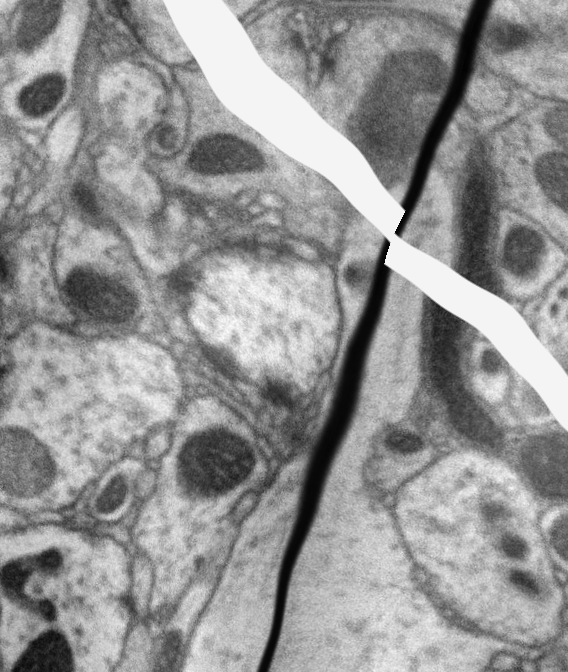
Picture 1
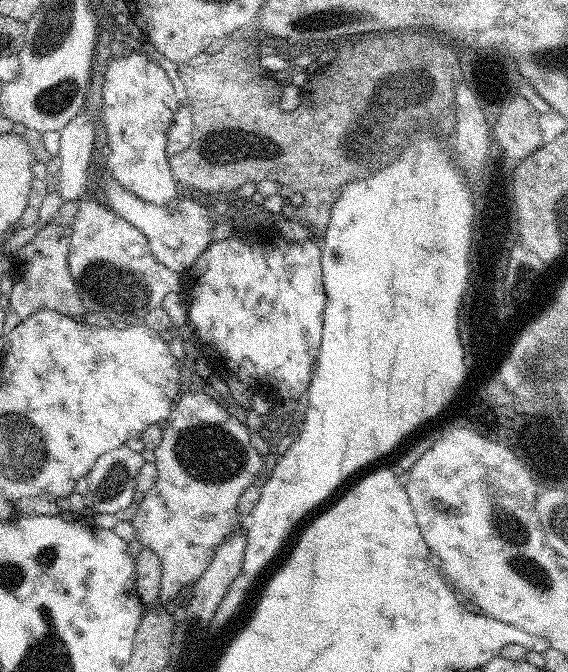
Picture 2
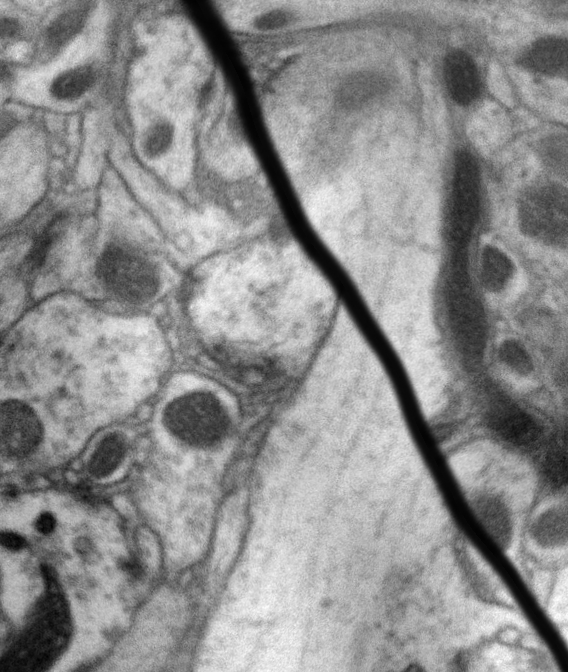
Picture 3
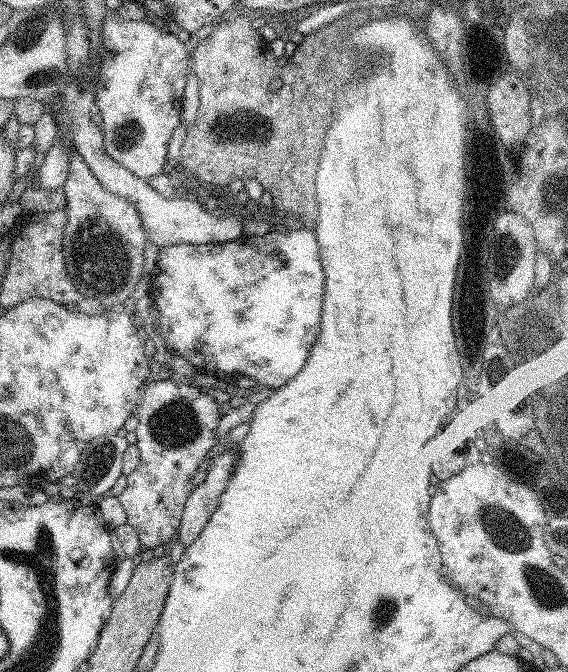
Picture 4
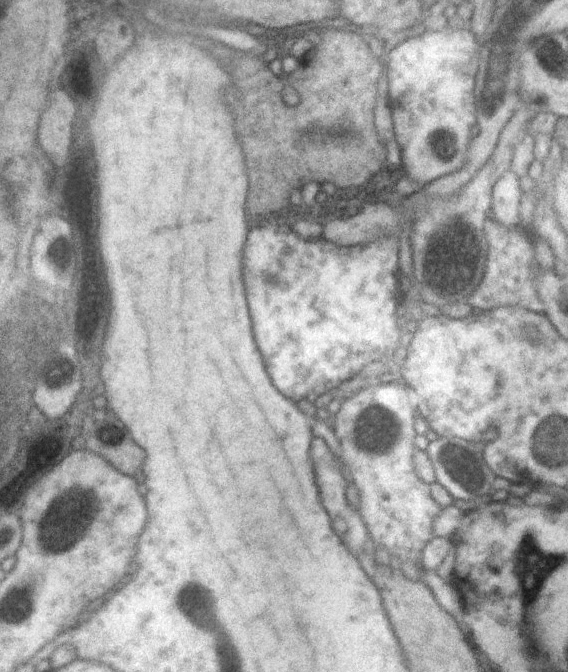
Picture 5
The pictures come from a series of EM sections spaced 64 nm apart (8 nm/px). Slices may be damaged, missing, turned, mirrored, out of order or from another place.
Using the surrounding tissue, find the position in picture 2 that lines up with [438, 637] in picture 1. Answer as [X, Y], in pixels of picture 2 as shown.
[451, 622]

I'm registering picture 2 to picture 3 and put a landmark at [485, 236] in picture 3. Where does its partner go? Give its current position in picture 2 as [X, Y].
[520, 249]

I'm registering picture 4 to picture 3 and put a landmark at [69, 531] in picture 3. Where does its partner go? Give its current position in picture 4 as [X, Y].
[64, 544]

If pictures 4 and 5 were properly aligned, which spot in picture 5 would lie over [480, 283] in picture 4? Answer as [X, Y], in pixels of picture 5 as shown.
[84, 283]

